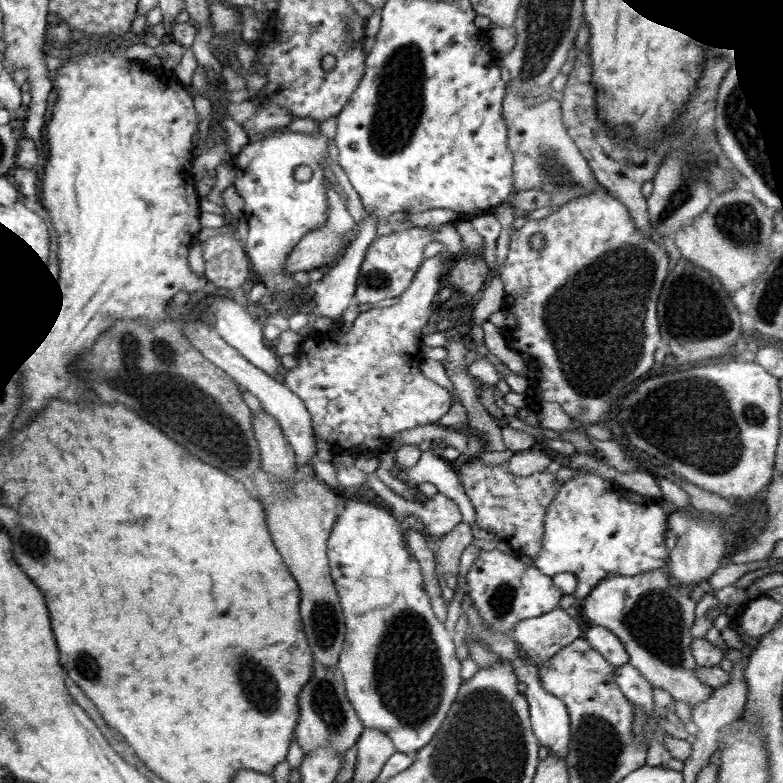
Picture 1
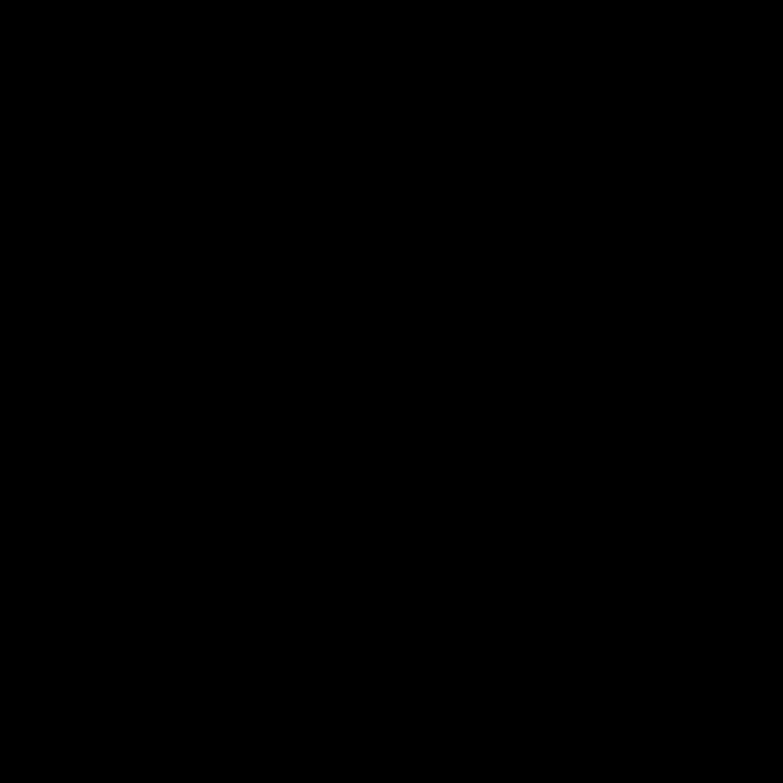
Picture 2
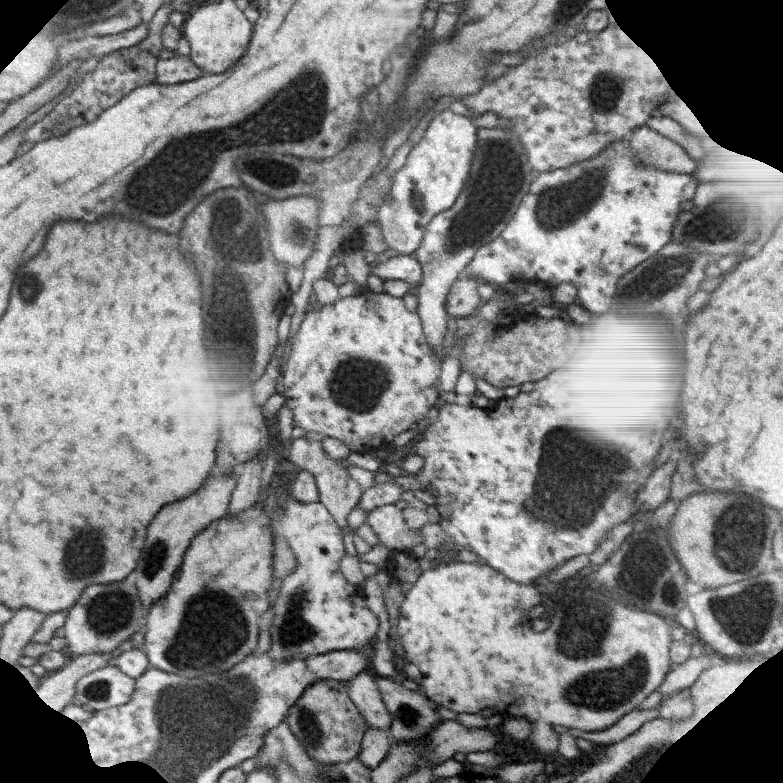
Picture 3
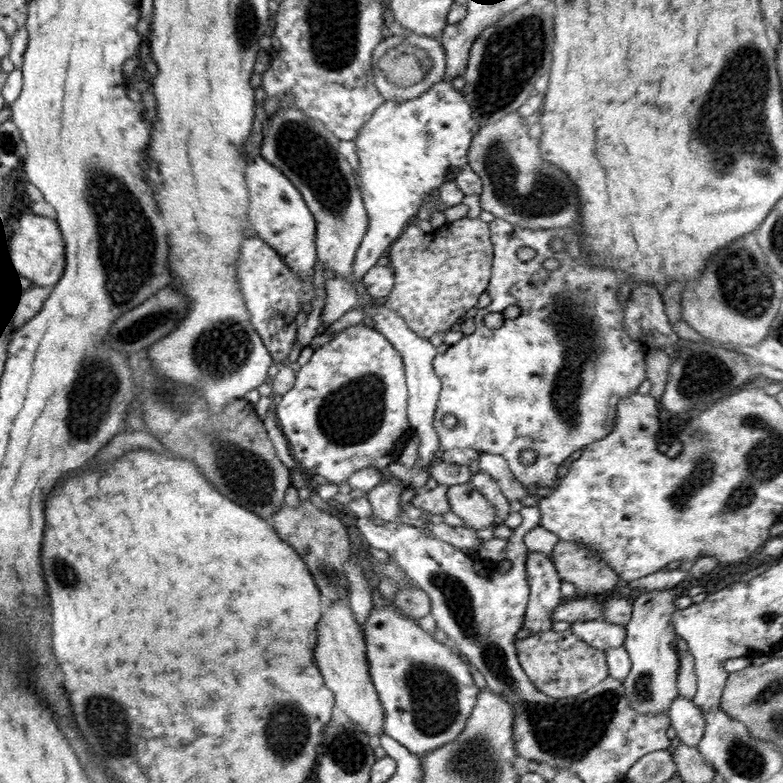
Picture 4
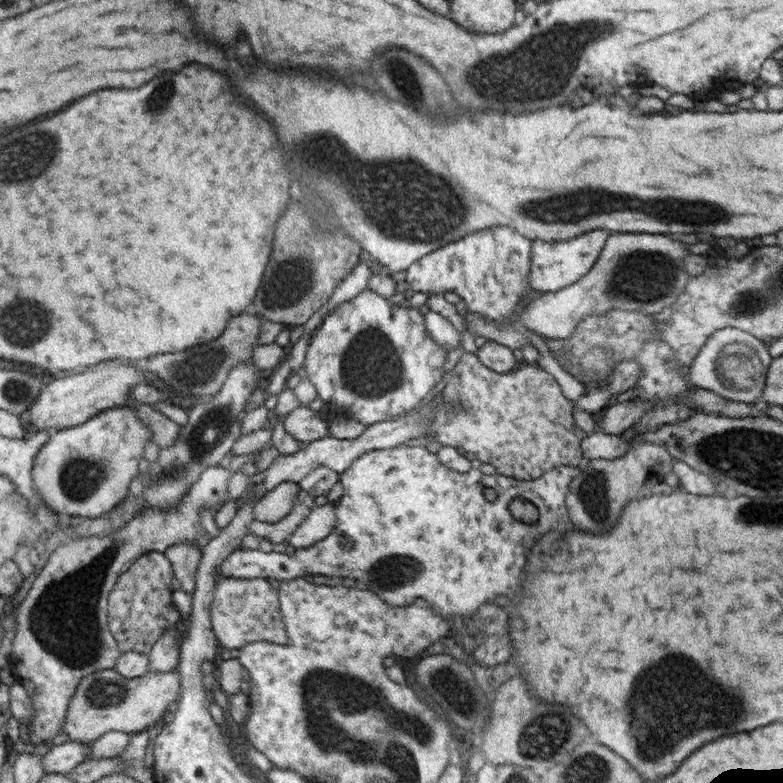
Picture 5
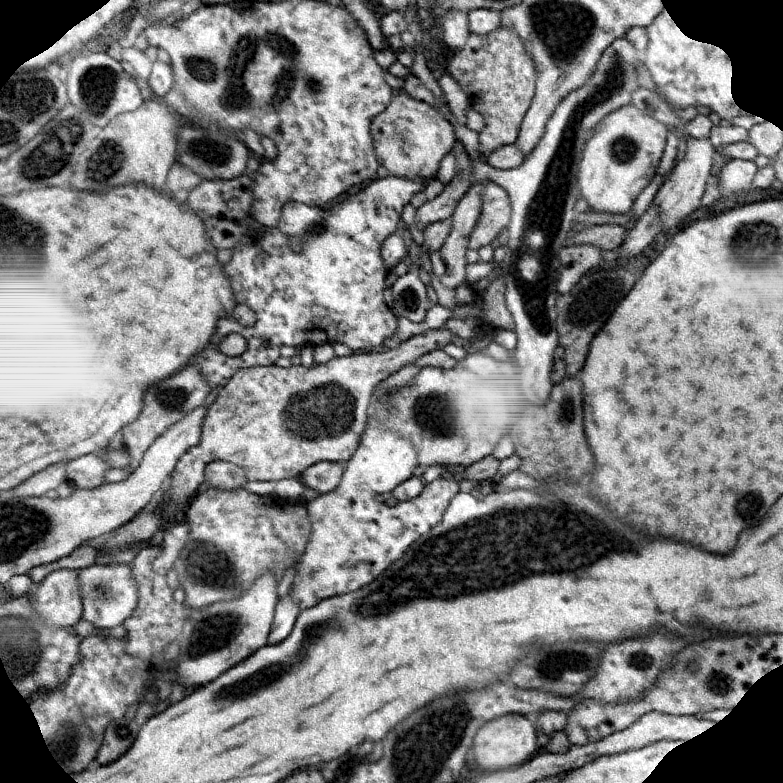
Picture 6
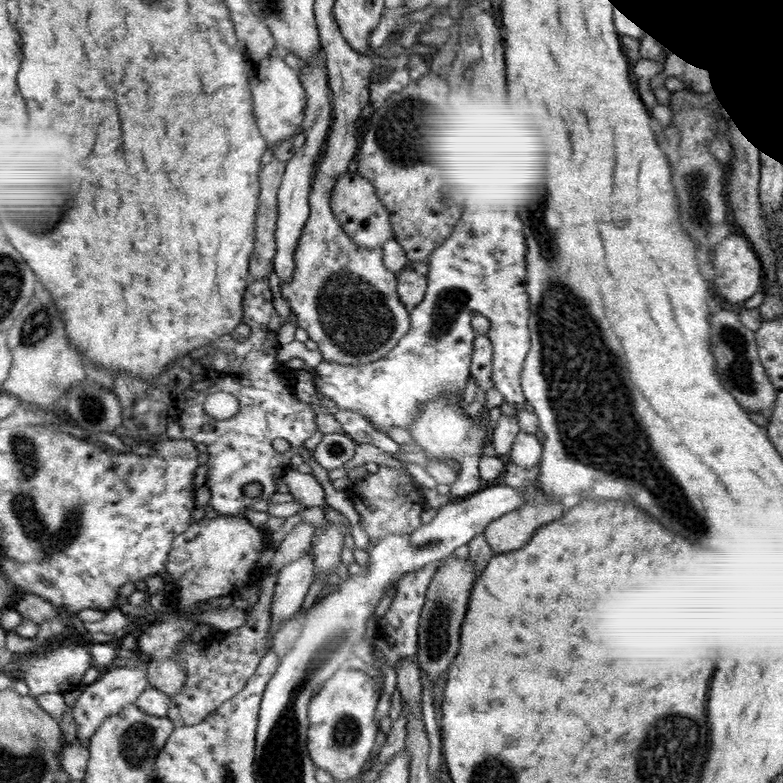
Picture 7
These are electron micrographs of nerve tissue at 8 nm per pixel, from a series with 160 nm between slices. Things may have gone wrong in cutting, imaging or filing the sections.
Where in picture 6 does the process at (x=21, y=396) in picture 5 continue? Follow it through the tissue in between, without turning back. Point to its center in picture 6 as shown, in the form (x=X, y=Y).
(x=737, y=174)

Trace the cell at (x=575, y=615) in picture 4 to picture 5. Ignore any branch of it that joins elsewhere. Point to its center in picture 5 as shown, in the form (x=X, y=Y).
(x=184, y=558)

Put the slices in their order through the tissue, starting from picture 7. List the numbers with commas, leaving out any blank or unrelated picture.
7, 6, 5, 4, 3, 1

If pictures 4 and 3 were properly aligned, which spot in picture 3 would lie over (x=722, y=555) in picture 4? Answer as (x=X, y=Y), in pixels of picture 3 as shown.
(x=510, y=738)

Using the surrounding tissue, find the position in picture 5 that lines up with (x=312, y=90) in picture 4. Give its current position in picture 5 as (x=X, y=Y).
(x=694, y=283)

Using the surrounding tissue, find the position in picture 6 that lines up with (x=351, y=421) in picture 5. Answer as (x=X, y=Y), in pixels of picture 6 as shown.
(x=417, y=354)

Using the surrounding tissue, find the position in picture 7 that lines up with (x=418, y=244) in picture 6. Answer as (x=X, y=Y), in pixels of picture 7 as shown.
(x=299, y=492)

